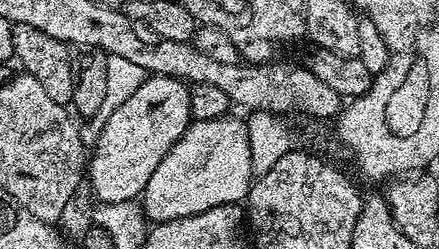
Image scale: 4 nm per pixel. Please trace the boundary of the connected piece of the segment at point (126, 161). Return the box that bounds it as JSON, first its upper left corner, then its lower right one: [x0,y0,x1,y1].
[87,75,191,206]

